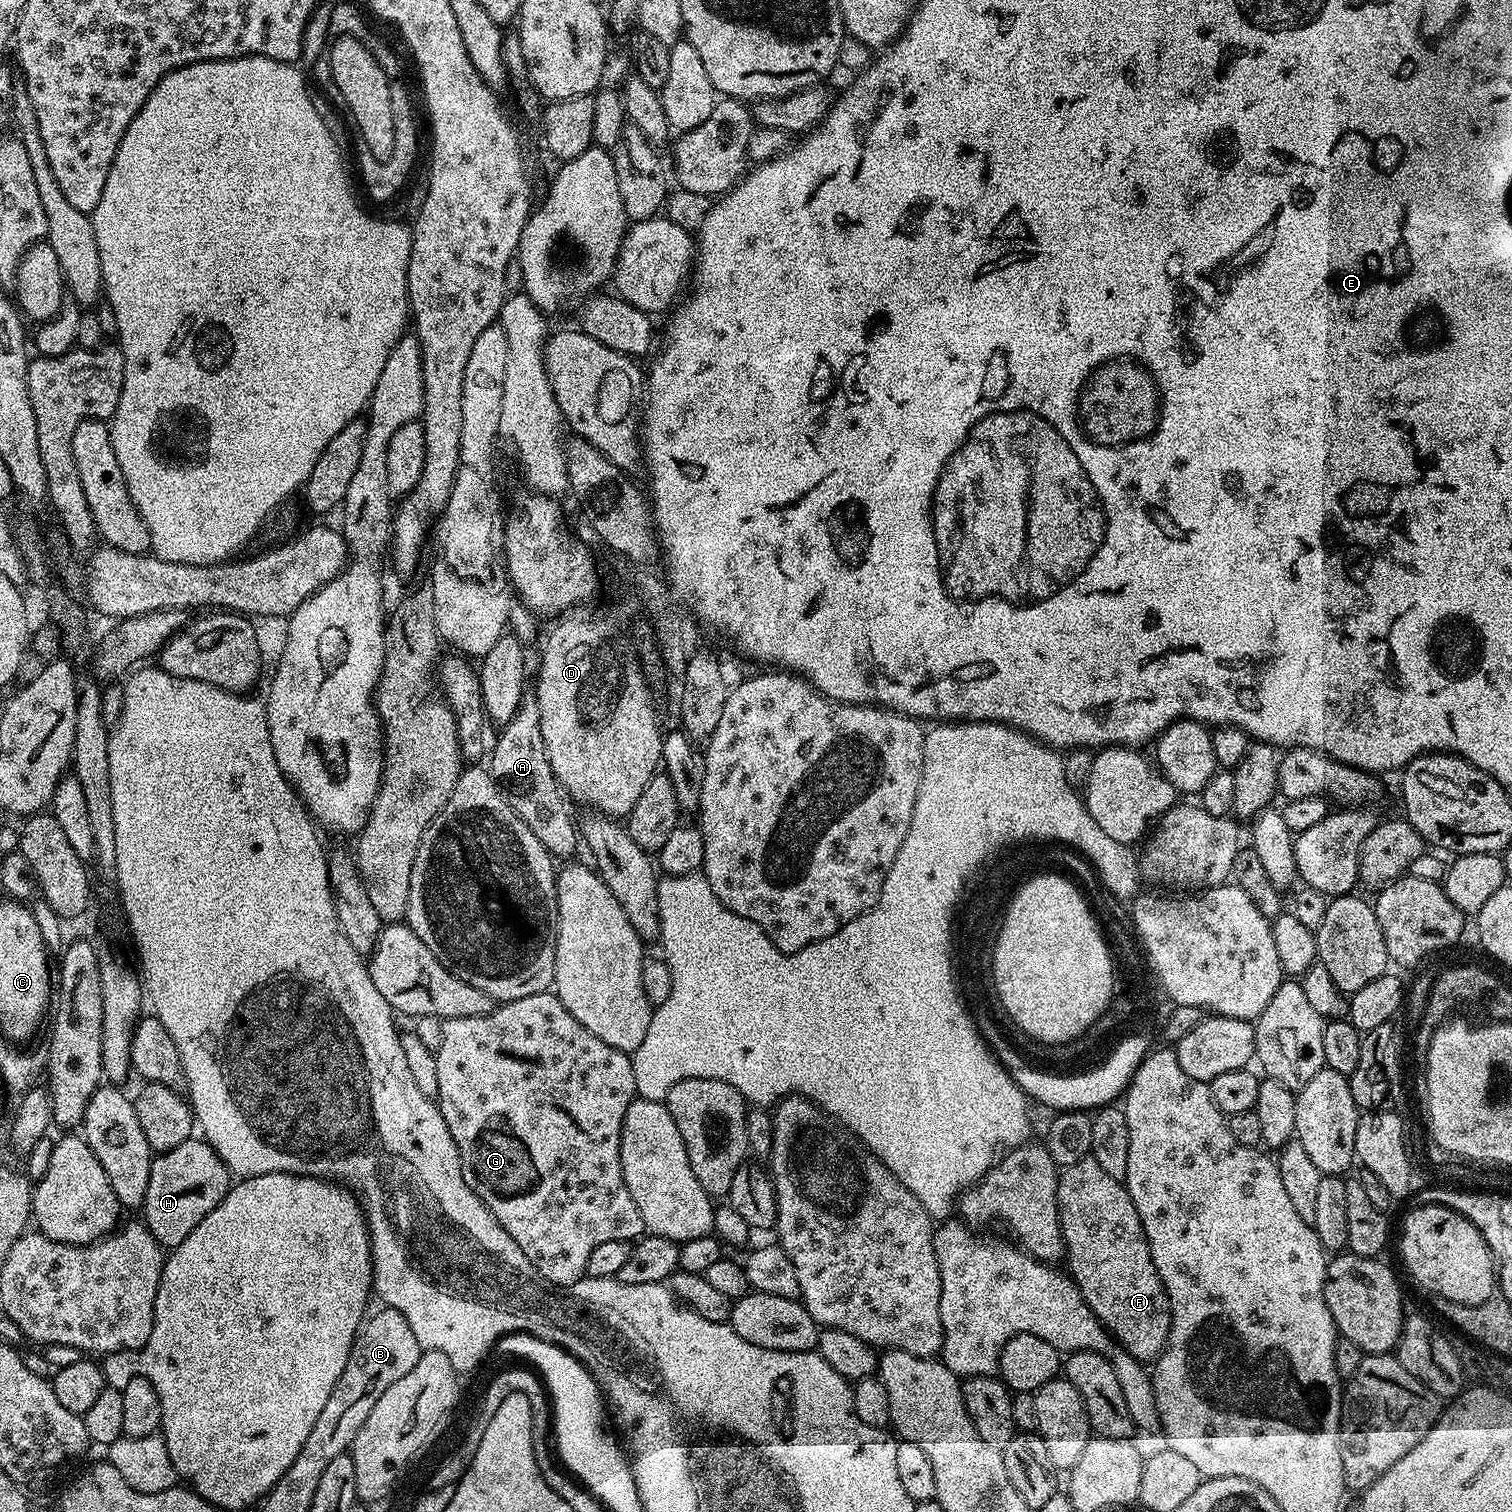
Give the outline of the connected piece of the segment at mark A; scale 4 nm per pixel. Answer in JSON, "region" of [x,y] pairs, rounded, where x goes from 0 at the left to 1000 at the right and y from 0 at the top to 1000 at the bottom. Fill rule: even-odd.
{"region":[[[347,459],[344,462],[344,469],[340,472],[340,475],[336,479],[330,482],[331,487],[328,493],[325,493],[324,499],[321,503],[321,507],[325,511],[326,515],[331,520],[336,532],[351,546],[353,554],[358,557],[366,567],[376,566],[382,558],[382,545],[376,538],[373,532],[374,524],[368,517],[368,513],[365,511],[365,507],[362,503],[362,499],[358,491],[358,480],[356,472],[356,464],[354,460]]]}

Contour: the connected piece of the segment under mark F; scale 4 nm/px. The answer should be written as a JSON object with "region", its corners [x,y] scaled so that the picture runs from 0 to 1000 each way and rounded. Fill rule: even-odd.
{"region":[[[720,763],[718,767],[710,769],[701,775],[700,806],[707,839],[706,841],[722,868],[730,875],[738,888],[750,899],[764,900],[772,887],[775,867],[769,845],[766,845],[766,840],[763,840],[763,832],[761,832],[755,806],[753,806],[753,800],[750,800],[745,785],[741,781],[734,779],[734,776],[731,776],[731,774],[729,774],[729,771],[726,771],[726,769],[724,769]]]}

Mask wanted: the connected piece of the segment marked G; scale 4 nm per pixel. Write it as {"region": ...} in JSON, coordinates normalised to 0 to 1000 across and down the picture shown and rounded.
{"region":[[[363,655],[351,657],[348,660],[337,661],[326,666],[325,669],[313,673],[298,673],[292,679],[292,692],[289,694],[290,702],[290,724],[288,727],[291,731],[292,739],[295,739],[295,745],[298,747],[298,753],[300,753],[300,758],[303,758],[303,763],[306,769],[306,779],[308,779],[308,784],[321,795],[324,803],[329,806],[329,808],[343,821],[345,829],[351,832],[351,835],[356,840],[357,843],[366,851],[379,849],[386,847],[390,835],[390,829],[398,821],[404,820],[420,821],[427,817],[425,803],[422,803],[422,798],[419,798],[419,792],[417,792],[417,787],[411,776],[410,768],[410,751],[411,742],[414,739],[414,734],[421,727],[419,718],[419,705],[417,698],[390,684],[374,665],[368,659],[367,655]]]}

